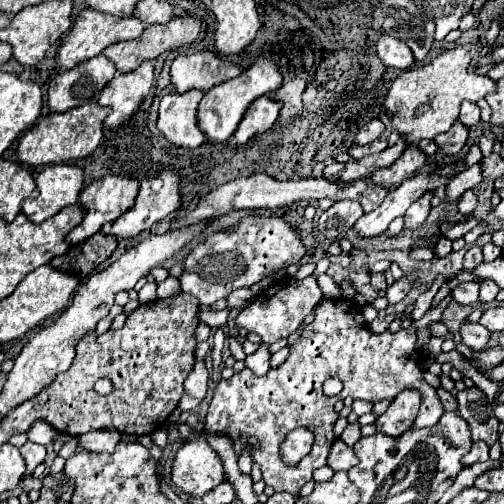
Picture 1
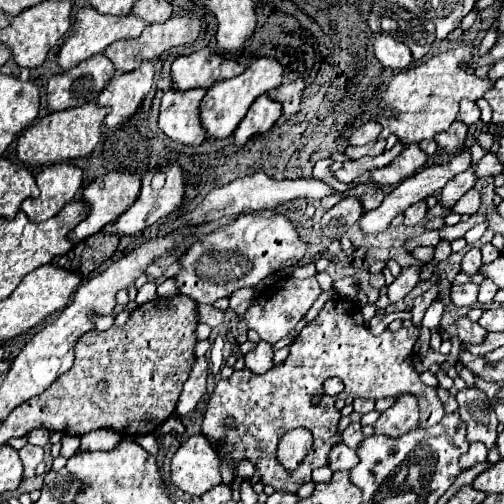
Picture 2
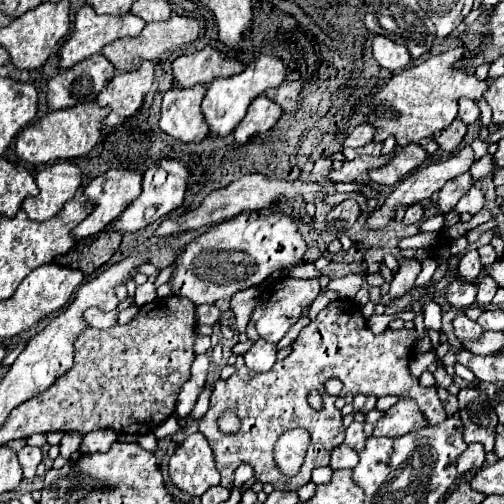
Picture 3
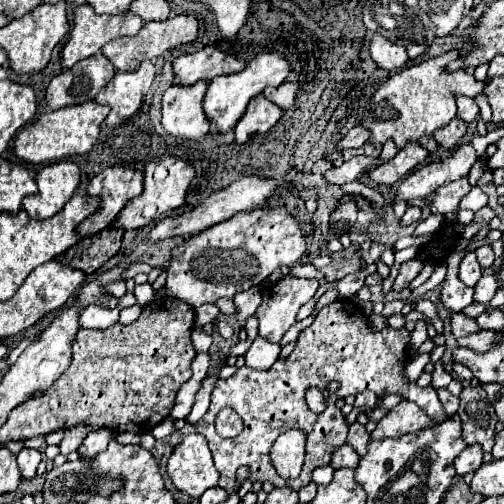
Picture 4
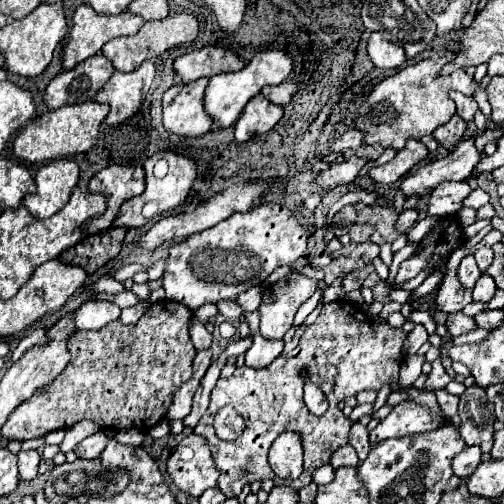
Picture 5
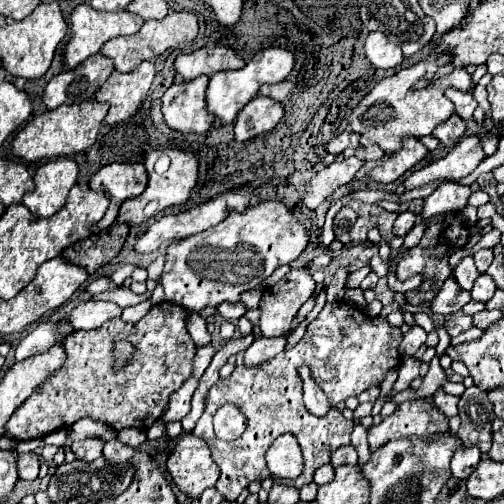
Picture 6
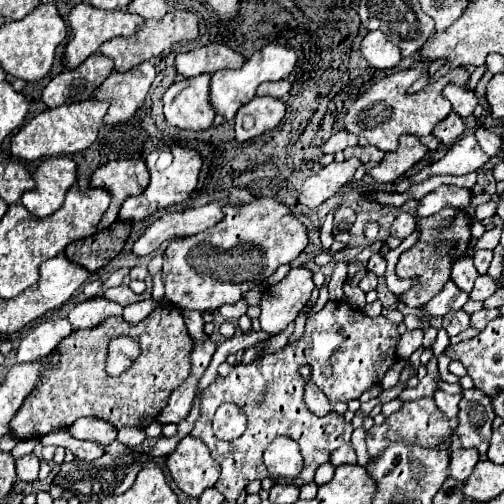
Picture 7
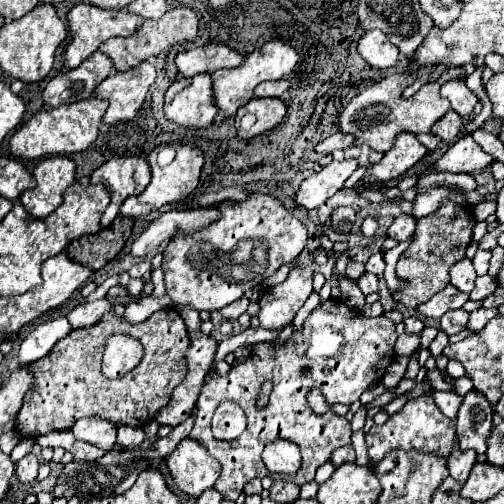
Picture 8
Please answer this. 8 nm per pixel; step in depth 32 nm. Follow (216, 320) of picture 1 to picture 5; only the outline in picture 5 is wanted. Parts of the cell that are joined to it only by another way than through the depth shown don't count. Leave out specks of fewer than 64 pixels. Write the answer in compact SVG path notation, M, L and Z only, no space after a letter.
M206 304L195 311L198 320L207 323L218 314L218 308L215 304Z

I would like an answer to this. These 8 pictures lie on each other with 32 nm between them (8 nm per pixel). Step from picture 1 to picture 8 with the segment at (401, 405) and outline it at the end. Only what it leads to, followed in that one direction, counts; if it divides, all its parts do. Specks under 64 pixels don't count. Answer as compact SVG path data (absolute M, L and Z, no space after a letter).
M420 396L416 400L408 400L404 408L388 418L386 424L380 428L370 428L366 432L366 446L368 446L368 456L370 462L382 460L384 454L392 448L418 448L422 452L434 452L448 456L452 452L454 444L454 428L450 426L450 420L436 408L434 400L430 396Z

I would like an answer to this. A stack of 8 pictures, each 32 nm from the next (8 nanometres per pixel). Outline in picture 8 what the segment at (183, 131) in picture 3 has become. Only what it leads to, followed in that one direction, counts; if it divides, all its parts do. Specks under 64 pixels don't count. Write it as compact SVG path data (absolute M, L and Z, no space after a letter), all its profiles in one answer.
M210 74L176 80L164 98L166 118L184 128L208 128L218 112L212 106L210 82Z

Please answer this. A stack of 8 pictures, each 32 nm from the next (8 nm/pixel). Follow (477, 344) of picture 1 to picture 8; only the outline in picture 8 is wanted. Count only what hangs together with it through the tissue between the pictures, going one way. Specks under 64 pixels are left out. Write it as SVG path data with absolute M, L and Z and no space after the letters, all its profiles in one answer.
M452 310L452 312L446 312L440 320L440 328L452 336L452 334L458 334L466 328L468 324L468 312L466 310Z

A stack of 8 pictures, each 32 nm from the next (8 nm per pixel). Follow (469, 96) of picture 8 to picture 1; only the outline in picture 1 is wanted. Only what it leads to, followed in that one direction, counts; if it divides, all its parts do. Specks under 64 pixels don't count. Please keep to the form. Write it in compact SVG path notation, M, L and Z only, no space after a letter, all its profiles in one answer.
M464 102L462 108L460 108L460 116L458 116L458 120L460 120L462 124L466 124L468 128L470 128L470 126L476 126L476 124L480 122L480 108L478 108L478 104Z

